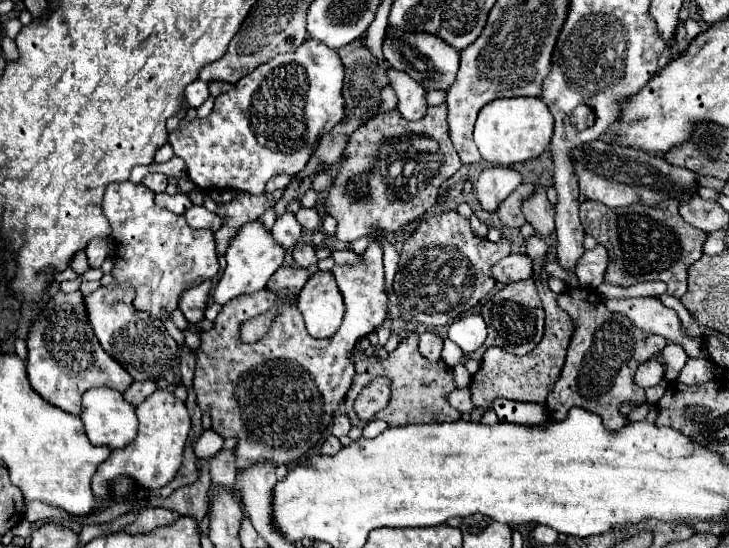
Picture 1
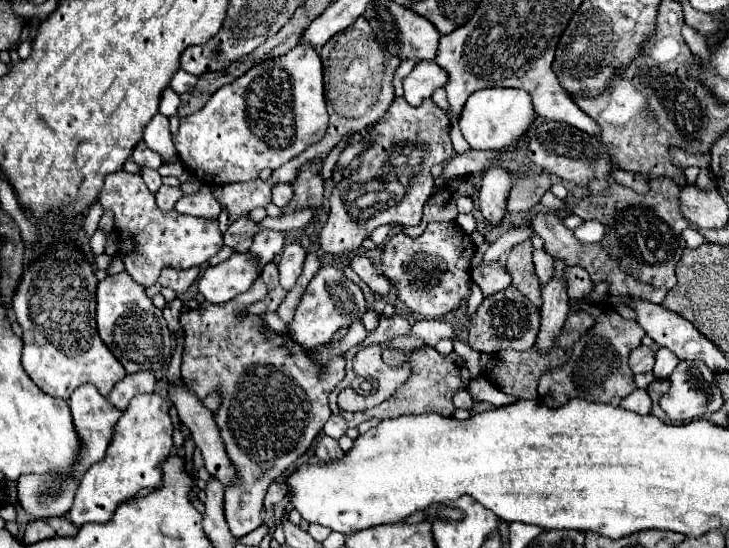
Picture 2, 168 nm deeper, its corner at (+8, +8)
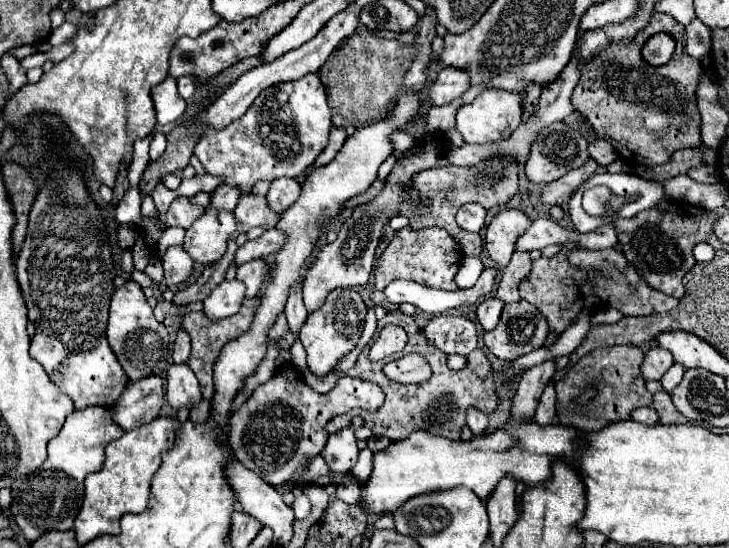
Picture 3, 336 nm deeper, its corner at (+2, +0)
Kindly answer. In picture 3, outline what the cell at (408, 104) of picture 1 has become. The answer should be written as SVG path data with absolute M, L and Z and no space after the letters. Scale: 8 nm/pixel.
M446 66L432 84L428 98L434 106L444 106L460 98L468 88L470 88L470 74L466 70Z

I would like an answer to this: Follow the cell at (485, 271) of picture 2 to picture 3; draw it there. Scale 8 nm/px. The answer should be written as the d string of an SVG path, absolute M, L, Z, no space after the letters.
M486 298L486 300L478 306L476 316L478 316L478 322L480 322L480 326L482 326L484 332L496 328L496 324L498 324L498 320L500 320L500 314L502 314L502 306L504 306L504 304L502 304L502 300L498 300L498 298Z

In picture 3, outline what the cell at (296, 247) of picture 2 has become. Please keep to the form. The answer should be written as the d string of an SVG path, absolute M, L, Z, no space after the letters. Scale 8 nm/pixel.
M294 286L290 290L290 296L288 296L288 302L286 302L286 320L288 320L288 328L292 334L300 334L300 328L302 324L306 322L308 318L308 312L304 310L304 304L302 304L302 288L300 286Z

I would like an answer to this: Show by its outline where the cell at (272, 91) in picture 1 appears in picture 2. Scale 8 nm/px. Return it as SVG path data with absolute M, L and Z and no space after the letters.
M300 42L296 48L288 50L286 54L282 56L276 56L276 58L270 58L270 60L264 60L256 66L252 66L246 74L242 74L238 80L222 86L214 98L210 98L206 102L206 106L196 112L196 114L190 114L190 116L184 116L180 118L180 128L176 134L172 134L172 142L176 146L176 152L182 160L182 164L204 184L208 186L220 186L220 184L228 184L228 182L248 182L248 180L254 180L258 178L258 172L264 170L264 168L270 168L270 170L276 170L280 168L282 164L286 164L288 160L296 158L298 154L302 154L310 144L316 144L318 140L322 140L326 128L328 128L328 112L326 112L326 100L324 100L324 76L322 76L322 58L318 54L318 50L312 46L312 44L306 44L306 42Z

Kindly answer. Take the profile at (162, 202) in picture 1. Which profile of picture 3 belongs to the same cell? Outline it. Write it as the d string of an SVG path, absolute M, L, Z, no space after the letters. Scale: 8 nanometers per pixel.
M178 196L172 202L170 210L164 214L164 222L166 222L166 226L180 226L180 228L188 230L202 214L204 214L204 206L192 204L190 198L186 198L186 196Z

